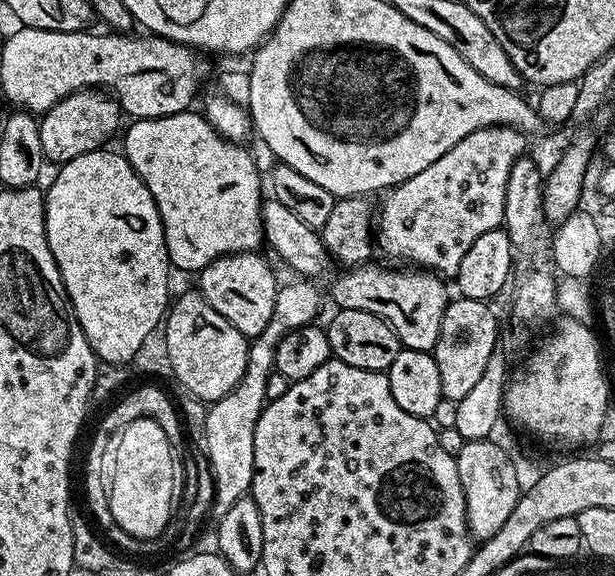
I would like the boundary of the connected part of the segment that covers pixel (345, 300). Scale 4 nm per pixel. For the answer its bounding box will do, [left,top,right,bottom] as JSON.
[329,266,449,351]

